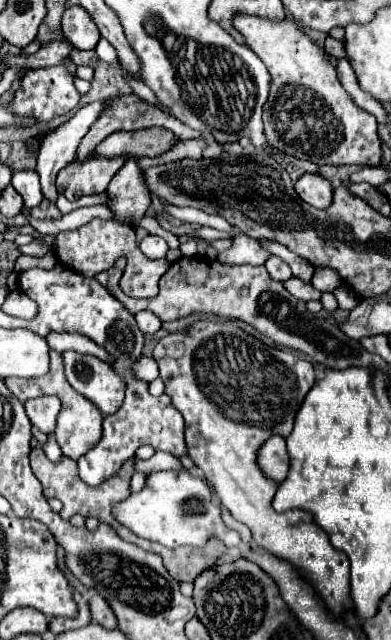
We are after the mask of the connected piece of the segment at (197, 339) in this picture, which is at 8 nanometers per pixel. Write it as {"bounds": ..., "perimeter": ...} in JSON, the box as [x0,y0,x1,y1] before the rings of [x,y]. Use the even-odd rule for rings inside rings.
{"bounds":[154,321,352,617],"perimeter":[[[196,321],[186,331],[170,333],[162,337],[154,347],[154,359],[160,369],[160,379],[166,385],[166,395],[172,399],[172,405],[182,413],[186,421],[186,455],[194,461],[196,467],[204,471],[204,479],[214,487],[218,503],[230,511],[236,521],[242,521],[250,531],[256,545],[280,557],[296,567],[296,571],[314,587],[316,595],[324,601],[332,617],[342,617],[352,609],[348,597],[348,559],[342,551],[334,549],[328,541],[324,529],[314,523],[314,517],[308,511],[294,509],[286,513],[276,513],[272,509],[272,499],[278,489],[278,483],[266,479],[258,467],[258,449],[262,443],[272,437],[288,437],[294,425],[294,415],[298,413],[306,393],[314,385],[314,367],[308,359],[292,351],[282,351],[270,347],[260,339],[248,335],[238,321]]]}

